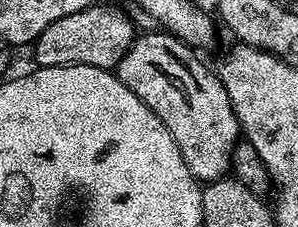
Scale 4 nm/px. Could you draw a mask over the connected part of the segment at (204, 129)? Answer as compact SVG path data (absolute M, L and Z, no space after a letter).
M164 30L149 32L146 36L138 35L127 54L118 62L115 74L137 97L144 102L154 114L171 130L171 138L175 138L175 146L179 146L179 154L183 154L183 162L187 162L187 170L198 182L220 180L230 171L233 163L233 147L239 143L242 135L241 124L237 120L235 110L231 106L231 98L227 98L227 90L223 90L223 82L217 77L212 67L208 68L200 60L198 53L170 36Z

